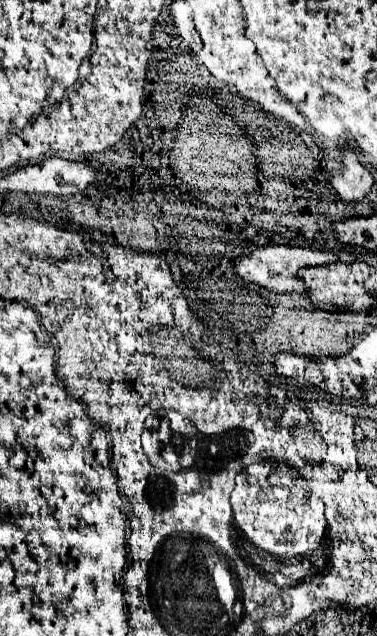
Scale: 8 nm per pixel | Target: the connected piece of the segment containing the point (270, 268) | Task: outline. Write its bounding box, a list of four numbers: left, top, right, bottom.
[236,245,336,293]

